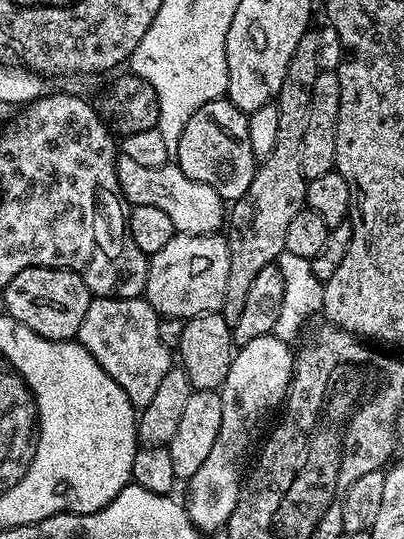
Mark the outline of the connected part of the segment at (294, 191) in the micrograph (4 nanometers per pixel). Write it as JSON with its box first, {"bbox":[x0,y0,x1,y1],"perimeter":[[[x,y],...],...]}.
{"bbox":[222,29,320,324],"perimeter":[[[310,29],[302,41],[298,41],[298,49],[294,49],[294,57],[290,57],[290,65],[286,65],[282,89],[274,100],[278,109],[278,138],[274,140],[274,149],[270,157],[259,160],[250,189],[246,189],[246,193],[231,204],[226,219],[229,276],[222,314],[227,323],[234,324],[238,317],[242,317],[242,305],[246,305],[246,292],[250,290],[254,277],[284,254],[290,217],[305,210],[308,180],[302,173],[302,137],[306,133],[306,117],[310,117],[310,93],[314,93],[314,81],[320,73],[318,34]]]}

